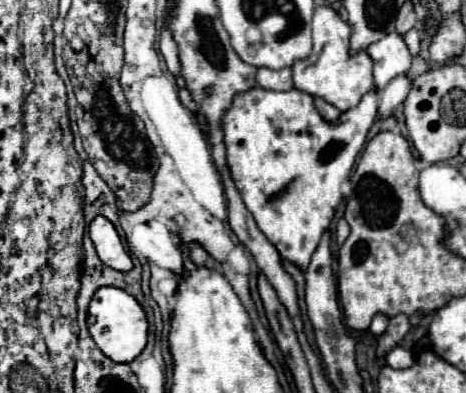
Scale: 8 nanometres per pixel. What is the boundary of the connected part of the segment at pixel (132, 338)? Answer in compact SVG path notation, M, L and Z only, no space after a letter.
M104 286L94 294L88 310L88 328L96 346L114 362L122 364L132 362L146 348L146 338L148 338L146 312L136 302L134 296L130 296L120 288Z

